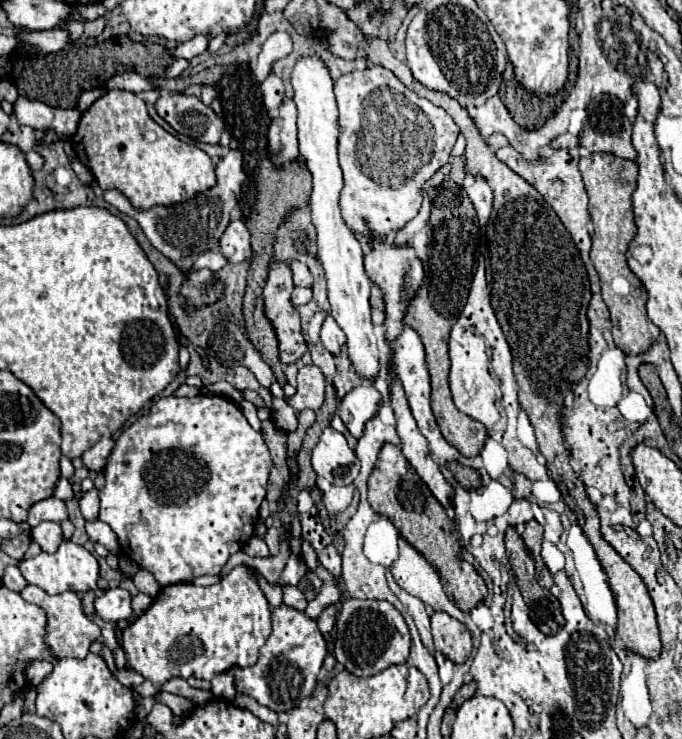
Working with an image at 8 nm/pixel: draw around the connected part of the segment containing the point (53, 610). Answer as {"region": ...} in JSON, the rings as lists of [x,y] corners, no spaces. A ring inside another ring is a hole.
{"region":[[[27,585],[21,591],[21,597],[29,603],[39,605],[47,613],[47,635],[45,635],[45,645],[51,653],[53,659],[65,659],[65,657],[75,657],[75,659],[85,659],[89,655],[89,647],[97,637],[101,635],[99,625],[95,625],[91,619],[85,617],[81,609],[81,599],[73,591],[65,591],[61,595],[47,595],[41,587]]]}

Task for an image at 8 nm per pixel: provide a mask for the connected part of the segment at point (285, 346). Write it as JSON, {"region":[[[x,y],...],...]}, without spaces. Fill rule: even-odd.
{"region":[[[273,261],[270,264],[268,278],[263,287],[263,305],[265,305],[265,315],[271,321],[277,341],[279,341],[279,357],[283,363],[295,363],[305,351],[307,351],[307,341],[303,339],[301,333],[301,321],[297,315],[297,309],[291,305],[289,297],[293,291],[293,271],[287,263]]]}

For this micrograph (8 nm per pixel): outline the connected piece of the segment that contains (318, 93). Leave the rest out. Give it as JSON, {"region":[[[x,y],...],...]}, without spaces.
{"region":[[[309,55],[297,59],[291,73],[291,85],[295,91],[293,101],[299,111],[297,119],[299,151],[301,157],[305,159],[307,169],[313,175],[313,193],[309,199],[309,207],[313,223],[317,227],[317,249],[319,249],[319,261],[327,277],[331,315],[347,337],[347,349],[355,371],[359,373],[361,379],[373,379],[379,373],[379,349],[371,325],[371,307],[369,307],[369,291],[373,283],[365,273],[363,247],[355,239],[355,235],[351,235],[349,227],[343,223],[339,209],[343,177],[341,177],[341,167],[337,163],[339,127],[337,127],[337,103],[333,97],[333,79],[329,75],[325,61],[319,55]]]}

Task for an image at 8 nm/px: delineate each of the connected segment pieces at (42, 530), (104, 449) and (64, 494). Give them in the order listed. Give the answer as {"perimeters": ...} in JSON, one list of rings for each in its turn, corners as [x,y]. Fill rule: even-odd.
{"perimeters":[[[[43,521],[31,531],[31,537],[33,537],[33,541],[37,541],[41,545],[41,549],[45,549],[47,553],[53,553],[53,551],[57,551],[59,543],[63,541],[61,525],[53,523],[53,521]]],[[[101,439],[97,445],[89,447],[85,453],[83,453],[83,463],[89,471],[101,471],[107,463],[107,455],[111,453],[111,447],[113,447],[113,439]]],[[[61,477],[59,481],[57,481],[57,487],[55,487],[55,493],[53,493],[57,499],[71,499],[73,497],[73,491],[71,491],[71,485],[69,485],[69,481],[65,479],[65,477]]]]}

